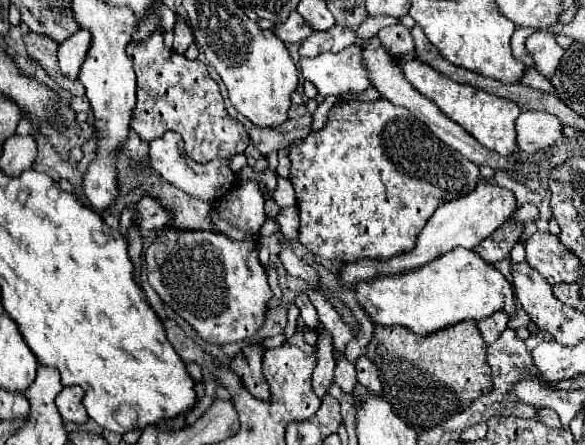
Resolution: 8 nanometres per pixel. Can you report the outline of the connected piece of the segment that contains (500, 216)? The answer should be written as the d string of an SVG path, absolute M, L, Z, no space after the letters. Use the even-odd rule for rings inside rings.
M480 181L472 193L458 197L454 201L448 201L448 203L444 203L436 209L434 217L430 217L428 225L418 235L416 247L410 253L402 253L402 255L386 259L386 261L366 261L366 259L362 259L362 261L356 261L356 263L346 263L346 265L342 265L338 277L344 285L352 287L352 283L356 283L356 281L370 281L372 277L382 275L382 273L394 275L394 273L402 273L402 271L408 271L408 269L422 267L428 261L432 261L432 259L436 259L436 257L440 257L440 255L444 255L444 253L448 253L456 247L474 249L476 245L480 245L480 241L484 241L488 235L492 235L504 221L508 221L514 215L516 209L518 209L516 197L510 189L492 185L488 181Z

